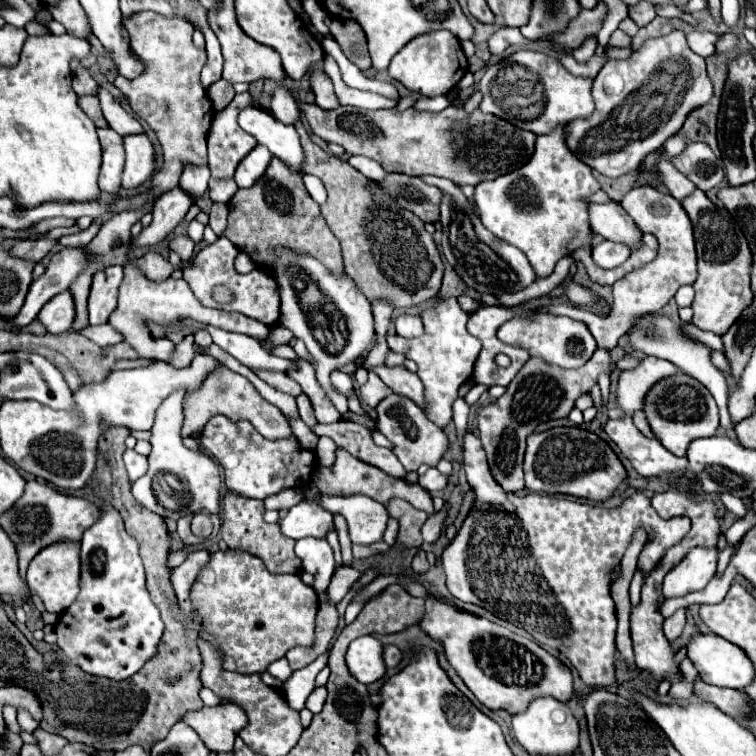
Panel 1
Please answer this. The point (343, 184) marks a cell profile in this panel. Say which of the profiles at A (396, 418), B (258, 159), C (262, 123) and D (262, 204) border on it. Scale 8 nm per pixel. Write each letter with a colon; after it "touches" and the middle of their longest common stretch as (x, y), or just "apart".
A: apart
B: apart
C: touches (301, 146)
D: touches (334, 237)

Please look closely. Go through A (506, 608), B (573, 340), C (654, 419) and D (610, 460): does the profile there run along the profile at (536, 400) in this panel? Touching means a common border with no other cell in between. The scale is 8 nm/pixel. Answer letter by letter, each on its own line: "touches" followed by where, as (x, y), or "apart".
A: touches (490, 470)
B: touches (563, 367)
C: apart
D: touches (523, 460)

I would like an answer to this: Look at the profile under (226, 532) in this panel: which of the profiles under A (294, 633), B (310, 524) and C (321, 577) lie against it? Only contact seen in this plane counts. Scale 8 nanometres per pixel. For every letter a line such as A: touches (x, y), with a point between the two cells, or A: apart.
A: touches (262, 562)
B: touches (284, 534)
C: touches (297, 555)

